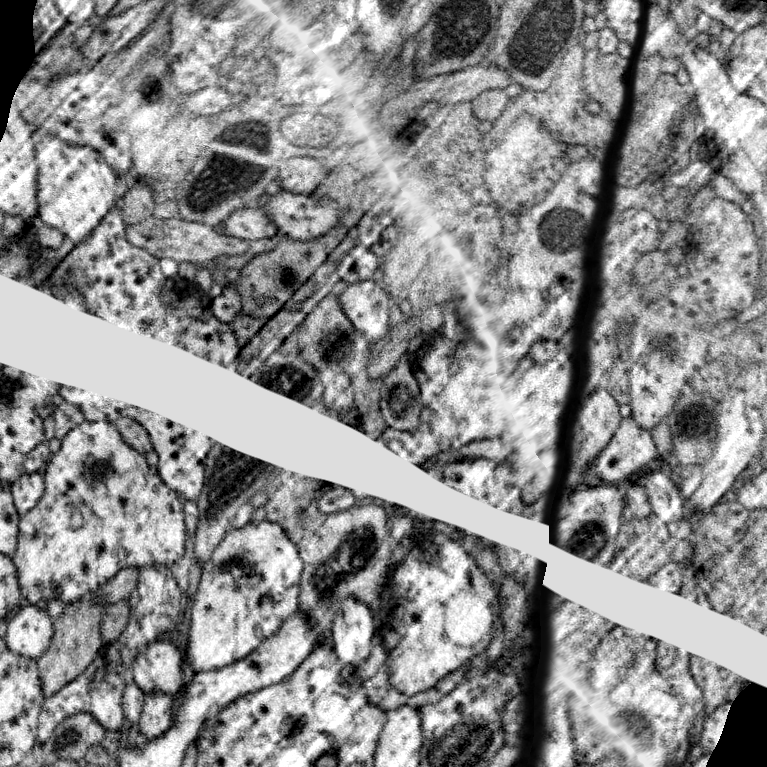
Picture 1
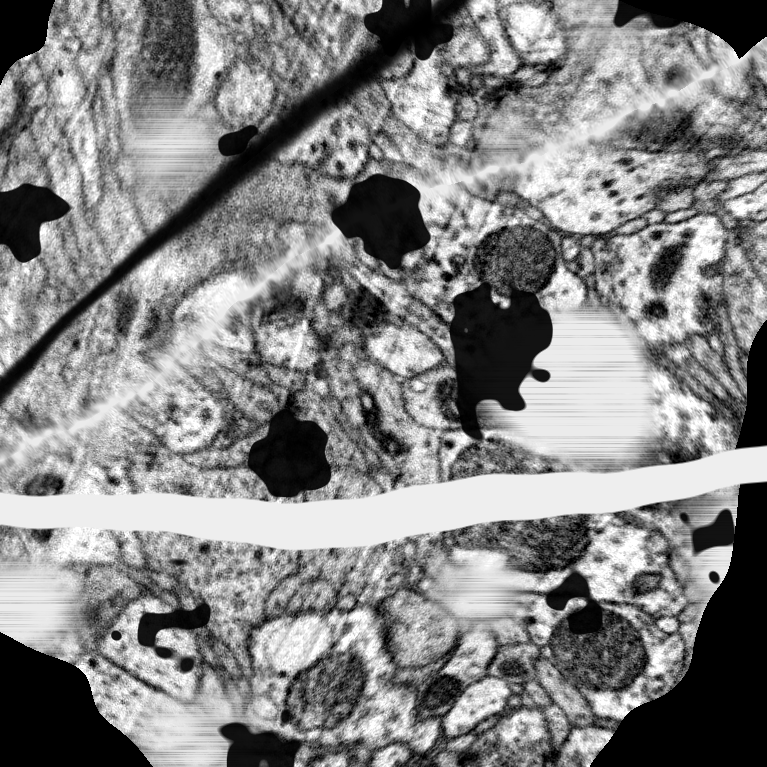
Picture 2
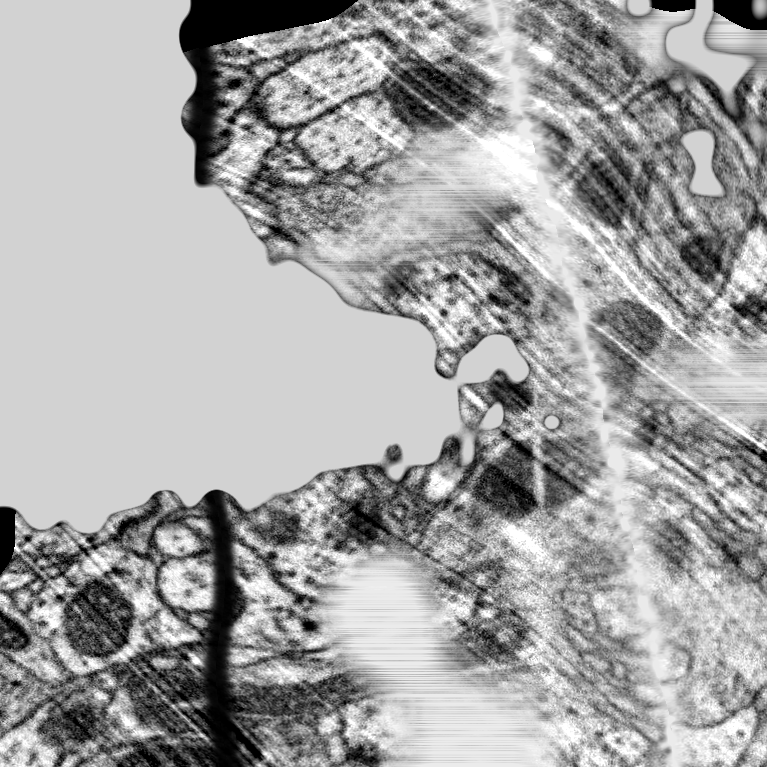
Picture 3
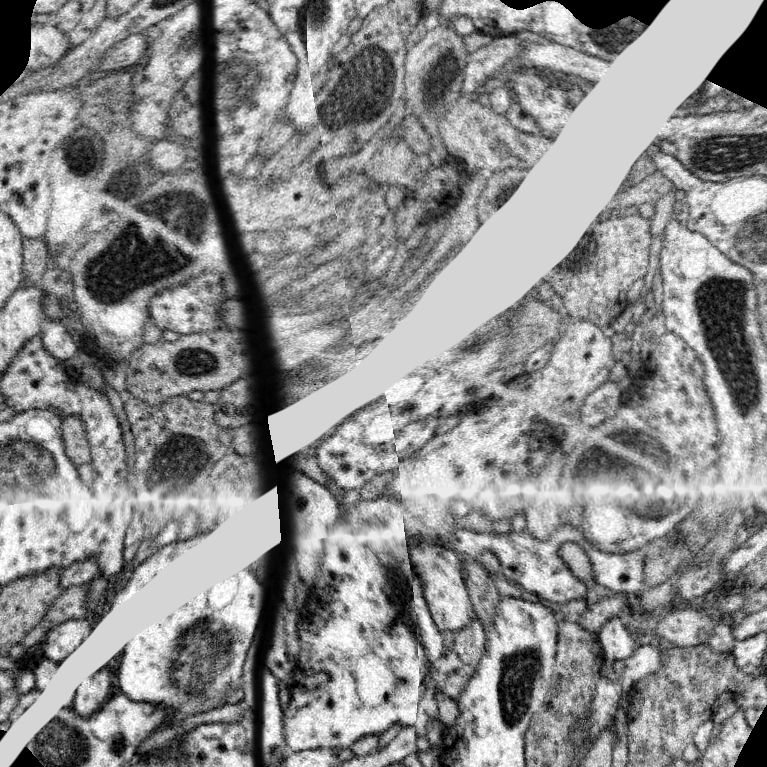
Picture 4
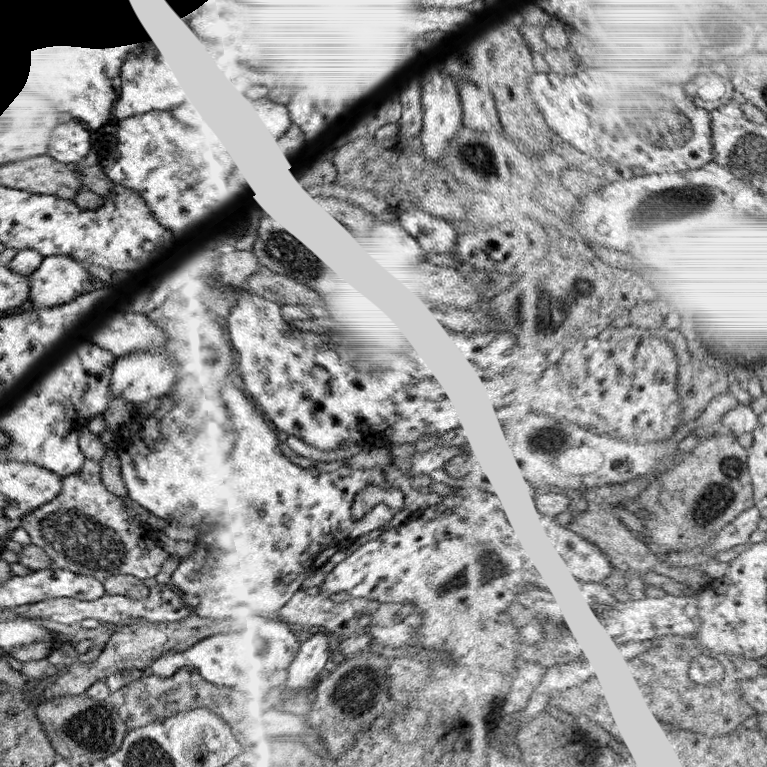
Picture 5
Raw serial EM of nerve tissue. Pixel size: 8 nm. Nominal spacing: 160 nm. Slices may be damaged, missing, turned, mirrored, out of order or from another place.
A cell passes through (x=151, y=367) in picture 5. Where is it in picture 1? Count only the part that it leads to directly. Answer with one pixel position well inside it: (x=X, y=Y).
(x=353, y=633)

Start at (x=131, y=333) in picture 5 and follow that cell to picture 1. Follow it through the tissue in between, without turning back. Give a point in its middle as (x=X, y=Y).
(x=159, y=762)

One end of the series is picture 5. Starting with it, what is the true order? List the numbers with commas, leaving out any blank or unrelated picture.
5, 1, 4, 2, 3

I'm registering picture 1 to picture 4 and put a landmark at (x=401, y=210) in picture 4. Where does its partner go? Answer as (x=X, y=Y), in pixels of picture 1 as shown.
(x=505, y=135)

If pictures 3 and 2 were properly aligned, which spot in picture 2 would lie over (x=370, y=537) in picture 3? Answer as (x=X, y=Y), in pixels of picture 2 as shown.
(x=353, y=252)

